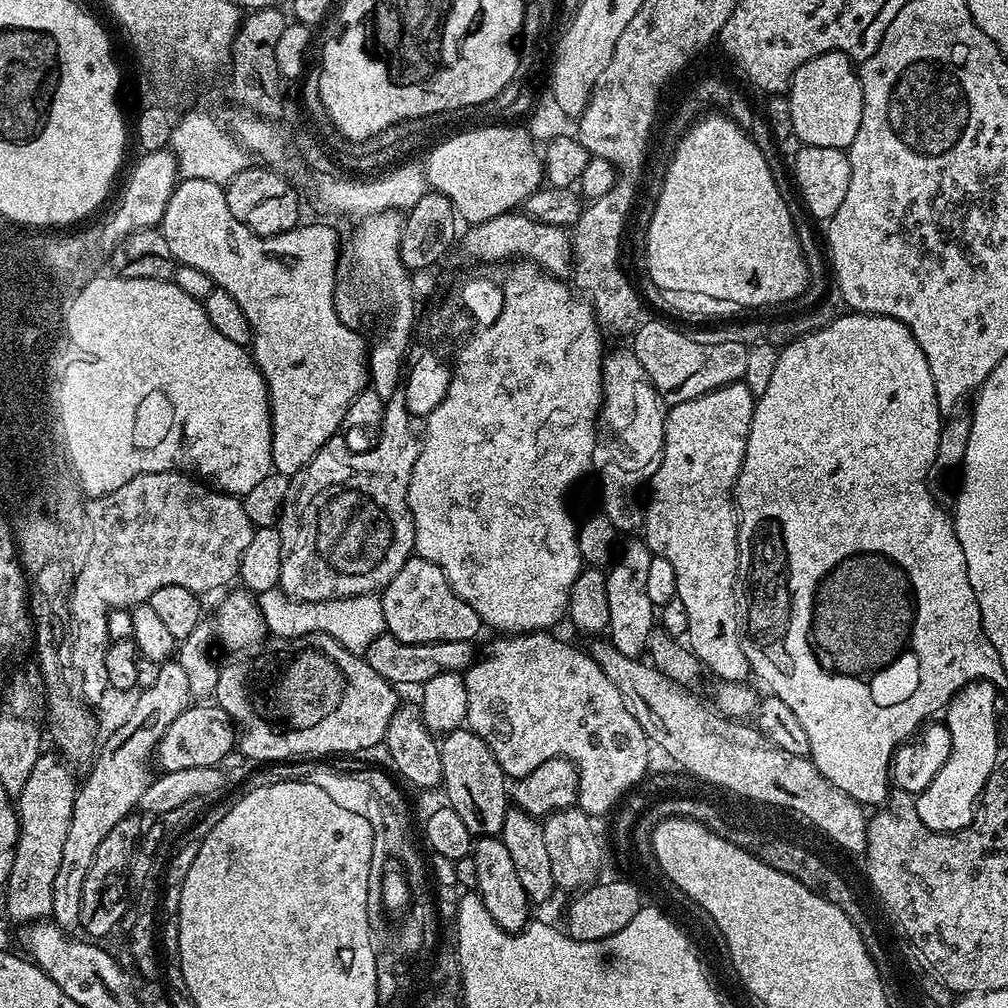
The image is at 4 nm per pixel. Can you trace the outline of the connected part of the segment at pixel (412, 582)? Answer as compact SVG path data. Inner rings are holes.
M411 555L394 574L380 596L382 614L387 635L407 644L414 642L462 642L475 641L482 625L474 606L470 606L450 586L446 574L434 562L426 562L421 556Z

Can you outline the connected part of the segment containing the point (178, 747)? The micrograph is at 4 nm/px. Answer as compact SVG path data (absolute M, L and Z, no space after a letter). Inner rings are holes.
M204 702L193 703L182 714L178 714L174 722L170 722L154 753L155 763L163 771L194 770L194 766L215 768L237 747L238 729L226 714L226 710L222 710L219 706L207 708L208 706Z

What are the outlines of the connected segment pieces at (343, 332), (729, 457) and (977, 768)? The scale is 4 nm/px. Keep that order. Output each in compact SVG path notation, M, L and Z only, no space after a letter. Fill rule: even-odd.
M190 178L189 180L181 179L175 190L170 194L170 202L164 211L162 221L162 231L166 242L170 245L170 254L177 264L194 266L194 270L202 270L209 278L212 279L213 285L218 288L224 288L234 302L246 314L248 325L252 328L252 342L250 351L253 360L256 361L258 370L264 375L264 381L268 387L268 410L272 413L272 466L282 475L291 477L298 470L302 470L326 446L328 441L333 439L339 433L343 426L343 419L346 417L346 410L350 409L350 404L354 398L366 388L369 383L369 361L366 359L366 345L359 335L361 334L355 328L347 328L338 318L336 313L336 285L338 275L336 276L336 259L340 256L340 240L336 237L336 232L328 224L307 224L301 223L299 226L283 232L277 236L259 236L254 234L234 214L230 214L230 206L226 202L224 193L225 185L218 182L208 182L203 178Z
M737 382L722 386L713 392L702 394L698 398L690 398L690 402L671 405L667 409L664 418L664 453L662 454L662 462L658 466L655 474L652 475L650 481L652 493L649 494L648 500L646 496L646 511L644 513L644 527L642 529L642 539L648 545L648 549L652 551L652 555L666 558L666 562L670 562L670 566L674 566L674 574L678 577L676 599L682 602L682 606L686 606L686 614L690 618L688 635L686 637L687 647L691 648L692 653L700 659L701 665L707 671L709 668L717 676L715 678L717 681L723 682L729 680L735 684L747 681L749 679L747 676L750 676L748 659L744 653L742 620L741 617L736 617L736 600L738 604L738 577L736 575L736 567L738 566L738 530L740 529L740 522L734 499L734 485L736 483L736 476L740 472L740 467L744 461L744 455L746 454L746 442L750 434L753 407L754 397L752 392L743 382Z
M978 680L961 688L945 709L944 723L951 734L950 756L931 784L916 799L918 816L932 832L960 832L975 816L985 783L1000 760L996 696L998 690L992 683Z

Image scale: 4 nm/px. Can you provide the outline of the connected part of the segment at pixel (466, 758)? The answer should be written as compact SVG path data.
M467 726L455 728L439 741L441 754L442 791L447 807L462 818L466 830L473 838L481 836L499 836L502 822L510 807L510 784L504 775L498 758Z

